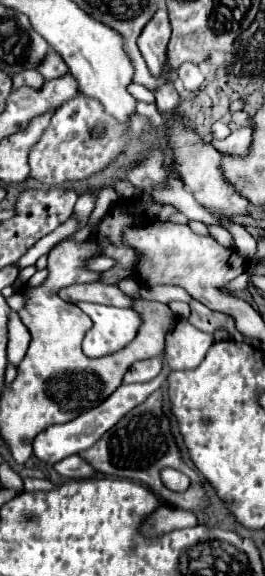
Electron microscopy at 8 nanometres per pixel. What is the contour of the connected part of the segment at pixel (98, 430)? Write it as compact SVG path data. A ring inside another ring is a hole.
M161 372L155 380L147 382L147 384L127 384L127 386L119 386L111 398L107 398L103 404L95 406L95 410L89 410L85 414L81 414L79 418L67 422L67 424L59 424L59 426L49 426L45 430L39 432L39 436L35 436L33 442L33 454L47 464L55 464L65 456L71 454L79 454L81 450L87 450L89 446L93 446L111 426L115 426L129 410L133 410L135 406L139 406L151 392L155 392L161 384L165 382L165 372Z

